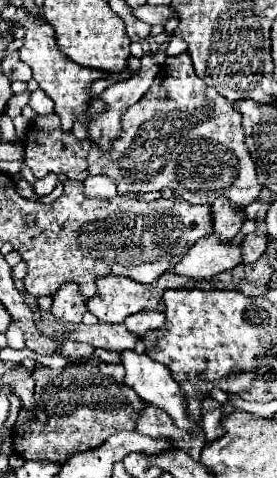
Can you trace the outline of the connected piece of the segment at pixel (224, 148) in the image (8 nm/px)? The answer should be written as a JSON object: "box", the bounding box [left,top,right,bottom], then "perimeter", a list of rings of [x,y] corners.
{"box":[89,53,261,207],"perimeter":[[[189,53],[165,59],[147,95],[123,113],[123,133],[109,153],[93,145],[89,173],[111,177],[119,193],[141,195],[169,187],[193,205],[229,197],[235,207],[247,207],[261,193],[255,163],[245,147],[241,113],[195,75]]]}

